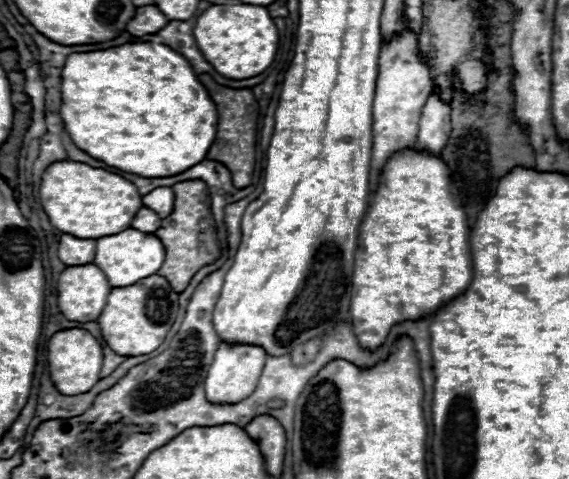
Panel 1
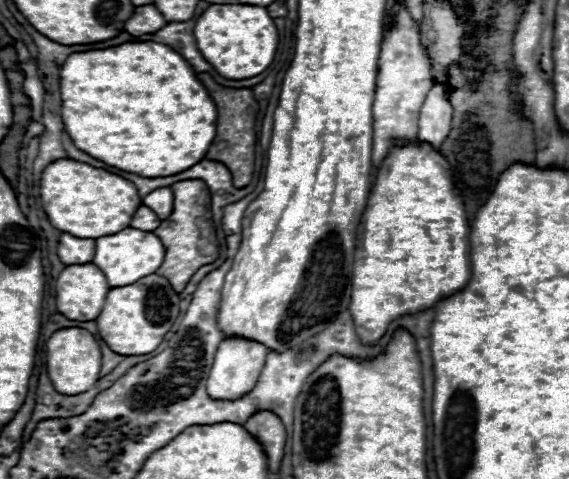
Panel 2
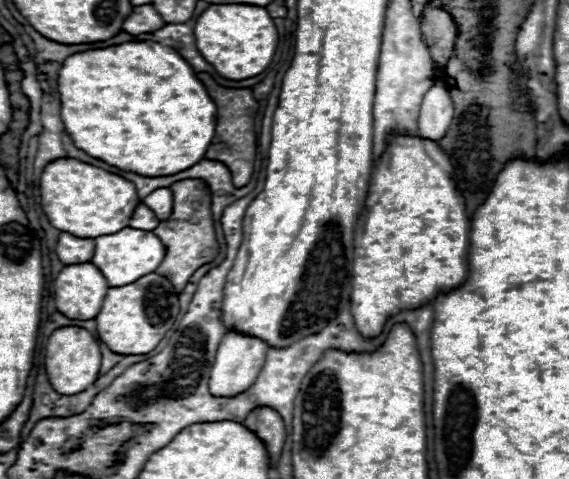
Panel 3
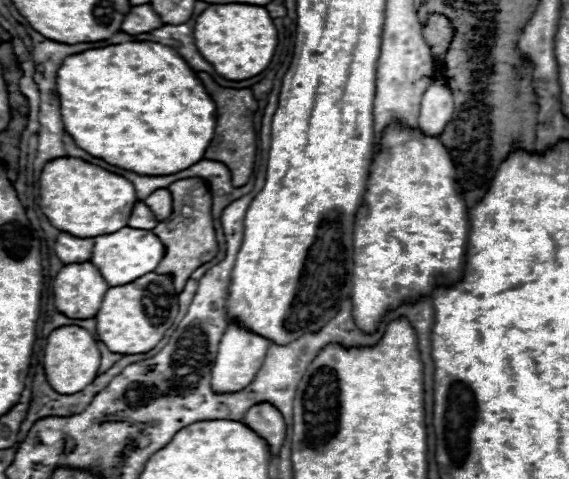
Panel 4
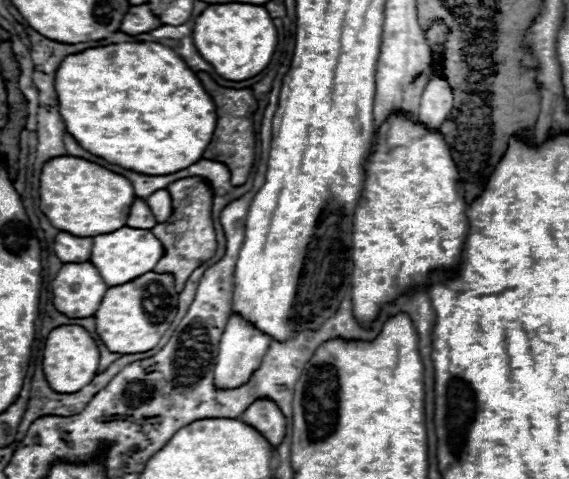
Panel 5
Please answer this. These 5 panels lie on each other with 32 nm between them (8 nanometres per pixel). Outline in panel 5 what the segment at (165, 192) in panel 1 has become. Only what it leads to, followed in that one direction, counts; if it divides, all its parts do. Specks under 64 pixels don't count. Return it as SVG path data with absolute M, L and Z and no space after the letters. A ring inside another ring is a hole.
M158 190L158 192L150 194L146 198L146 204L150 206L150 210L158 222L164 222L172 214L172 198L170 198L168 190Z

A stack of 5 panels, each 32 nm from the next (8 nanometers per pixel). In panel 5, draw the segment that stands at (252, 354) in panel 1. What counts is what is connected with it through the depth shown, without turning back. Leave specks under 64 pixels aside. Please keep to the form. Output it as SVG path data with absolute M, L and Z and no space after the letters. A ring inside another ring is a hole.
M232 314L226 322L226 330L222 334L218 358L216 358L216 366L214 366L214 380L216 380L218 388L238 388L238 386L246 384L246 380L250 380L250 374L254 374L260 368L270 342L272 340L268 336L262 336L262 332L258 332L254 326L250 326L246 320L242 320L242 316Z

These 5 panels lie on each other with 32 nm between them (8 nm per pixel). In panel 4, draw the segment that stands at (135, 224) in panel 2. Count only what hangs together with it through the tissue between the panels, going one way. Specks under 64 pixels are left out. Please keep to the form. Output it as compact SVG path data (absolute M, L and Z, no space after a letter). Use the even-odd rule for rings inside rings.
M142 200L136 202L136 206L132 210L132 216L128 220L128 226L138 228L138 230L152 230L152 228L156 228L156 224L158 224L158 220L152 214L152 210Z

